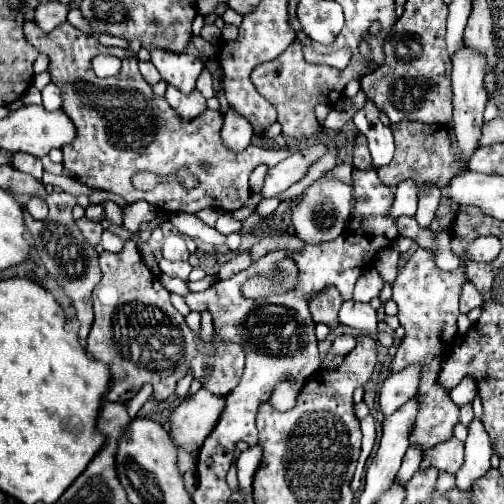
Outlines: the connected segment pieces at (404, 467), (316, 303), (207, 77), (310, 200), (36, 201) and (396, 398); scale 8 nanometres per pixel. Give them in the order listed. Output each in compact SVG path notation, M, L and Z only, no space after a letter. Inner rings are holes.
M409 447L409 451L405 453L405 459L403 459L403 463L401 463L401 469L399 469L397 477L395 477L395 483L399 483L399 485L409 483L409 479L413 477L413 473L415 473L415 471L419 469L419 465L421 465L421 459L423 459L421 451L415 449L415 447Z
M325 287L325 291L321 291L321 295L317 295L317 299L313 299L313 303L309 303L311 315L315 323L325 323L331 329L339 323L337 313L343 305L343 299L339 295L339 291L335 287Z
M207 69L199 75L199 79L197 79L197 89L203 93L205 99L213 97L213 79L211 79L211 73L209 73Z
M317 179L293 205L291 217L293 217L293 229L295 233L307 241L307 243L321 243L321 241L333 241L339 237L347 223L349 223L349 201L351 201L351 189L349 185L337 181L337 179Z
M31 197L27 201L27 211L31 213L33 219L45 219L47 217L47 203L41 197Z
M409 365L401 373L395 373L385 379L379 393L379 409L383 417L393 415L401 403L407 403L417 393L419 385L419 365Z

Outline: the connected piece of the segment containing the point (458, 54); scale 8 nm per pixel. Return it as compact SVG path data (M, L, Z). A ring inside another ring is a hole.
M461 45L461 49L455 51L453 55L453 125L455 125L455 139L459 147L459 155L463 159L463 165L467 165L471 153L477 149L477 139L481 135L481 125L483 125L483 109L487 105L487 91L485 91L485 55L481 51L473 51L473 47Z

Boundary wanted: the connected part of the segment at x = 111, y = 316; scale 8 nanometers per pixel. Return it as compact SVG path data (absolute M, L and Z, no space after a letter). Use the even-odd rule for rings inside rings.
M127 241L119 253L103 251L99 267L103 277L93 291L95 321L87 337L87 353L91 359L109 365L111 385L105 393L107 401L127 403L143 383L151 383L155 397L163 401L189 369L215 395L229 395L237 387L245 369L245 351L235 343L221 343L219 339L215 339L213 351L205 349L201 339L195 339L185 325L183 315L171 305L169 291L143 263L135 241ZM207 363L213 369L209 377L205 375Z

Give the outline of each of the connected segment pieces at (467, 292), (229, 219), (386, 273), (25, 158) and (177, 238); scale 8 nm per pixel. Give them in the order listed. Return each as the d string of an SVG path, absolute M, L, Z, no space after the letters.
M465 283L463 291L461 291L461 299L459 299L461 313L469 313L473 307L479 307L479 305L483 305L483 297L481 297L481 293L475 289L475 285Z
M222 213L216 221L215 228L228 235L237 232L241 228L241 221L234 219L230 213Z
M389 247L377 255L374 267L381 277L392 285L398 273L398 262L399 253L392 247Z
M13 153L13 159L11 159L13 167L19 169L19 171L25 171L37 179L41 179L43 175L43 165L41 165L41 159L33 157L33 155L27 155L27 153Z
M169 235L169 237L165 237L161 253L169 261L187 261L189 259L189 251L187 251L185 241L183 241L181 235Z

